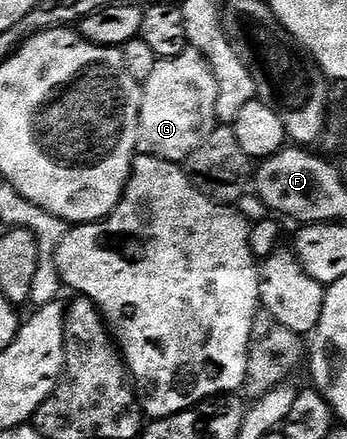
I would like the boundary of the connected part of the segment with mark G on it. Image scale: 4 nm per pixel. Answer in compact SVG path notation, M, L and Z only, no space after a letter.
M188 47L181 55L177 55L173 59L160 59L153 67L149 79L142 82L141 88L143 98L141 99L141 115L139 116L138 152L144 157L156 157L157 159L165 159L176 163L186 162L187 157L193 155L193 151L197 151L197 147L201 147L201 143L205 143L205 139L209 139L209 135L217 127L217 79L213 79L213 71L209 67L209 63L196 49Z

